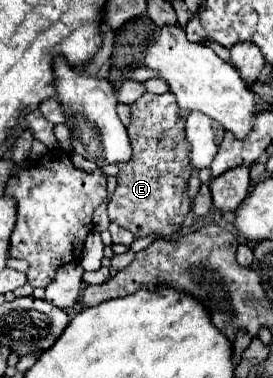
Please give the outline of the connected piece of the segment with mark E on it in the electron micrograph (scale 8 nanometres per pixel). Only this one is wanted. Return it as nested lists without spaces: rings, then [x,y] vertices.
[[[143,94],[137,102],[131,104],[131,124],[129,124],[129,138],[133,146],[133,158],[119,166],[117,188],[113,198],[107,206],[109,220],[127,228],[141,236],[155,236],[155,238],[171,238],[181,230],[185,216],[189,214],[191,202],[183,190],[187,190],[189,176],[191,176],[191,162],[189,152],[191,146],[185,138],[185,118],[173,94]]]

